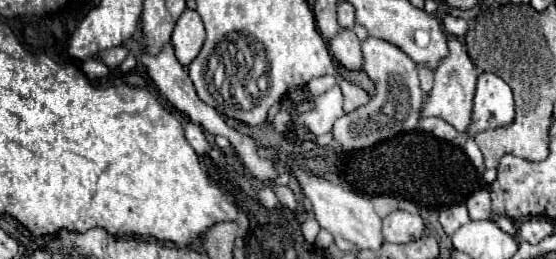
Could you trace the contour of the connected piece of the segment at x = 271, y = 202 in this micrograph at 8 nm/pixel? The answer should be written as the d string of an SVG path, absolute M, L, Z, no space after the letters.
M263 187L261 191L259 191L259 201L267 207L267 209L275 209L275 207L279 207L279 197L275 197L275 191L271 189L271 187Z

